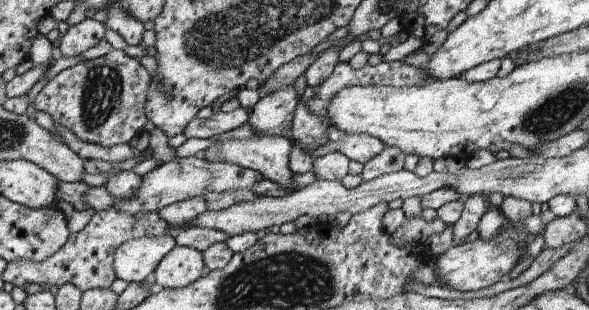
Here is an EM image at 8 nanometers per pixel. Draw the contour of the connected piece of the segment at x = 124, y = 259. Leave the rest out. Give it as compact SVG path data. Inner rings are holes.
M170 234L127 240L115 252L115 275L129 283L142 282L152 276L160 261L176 245L175 237Z

